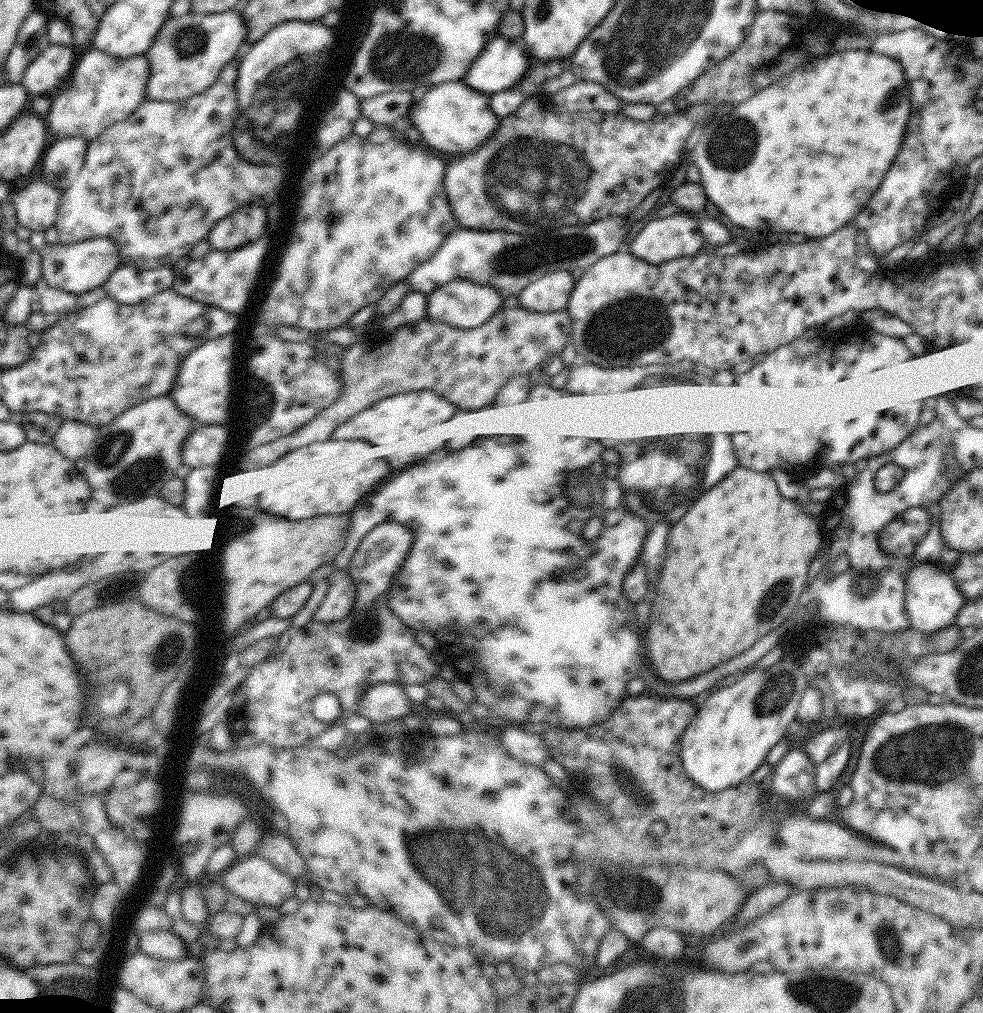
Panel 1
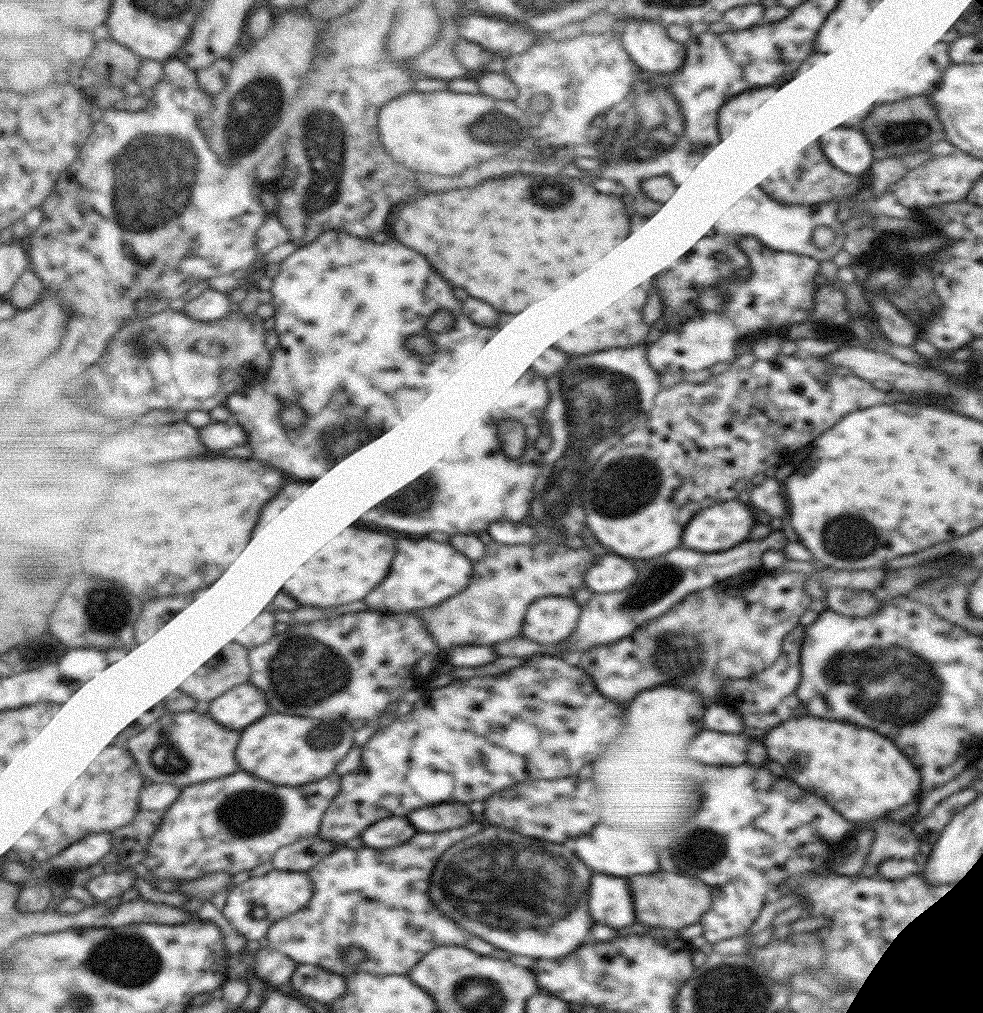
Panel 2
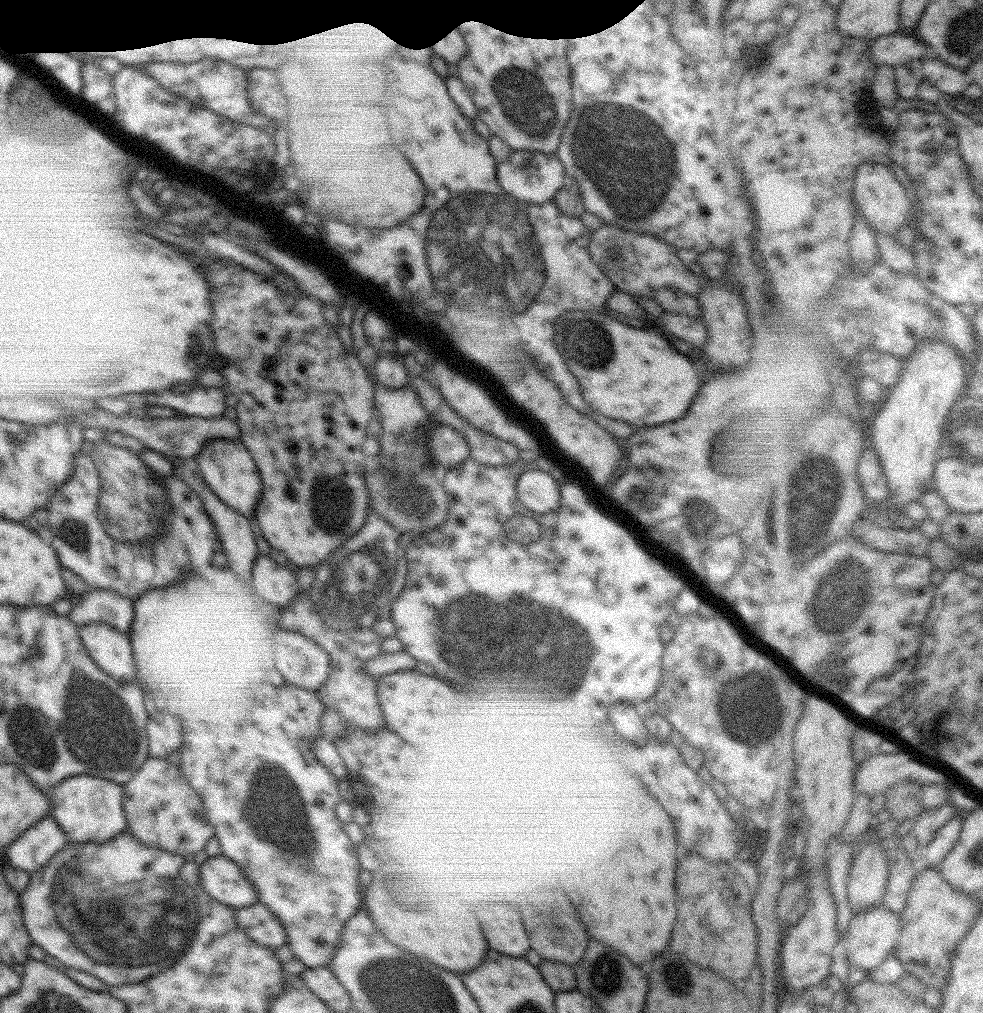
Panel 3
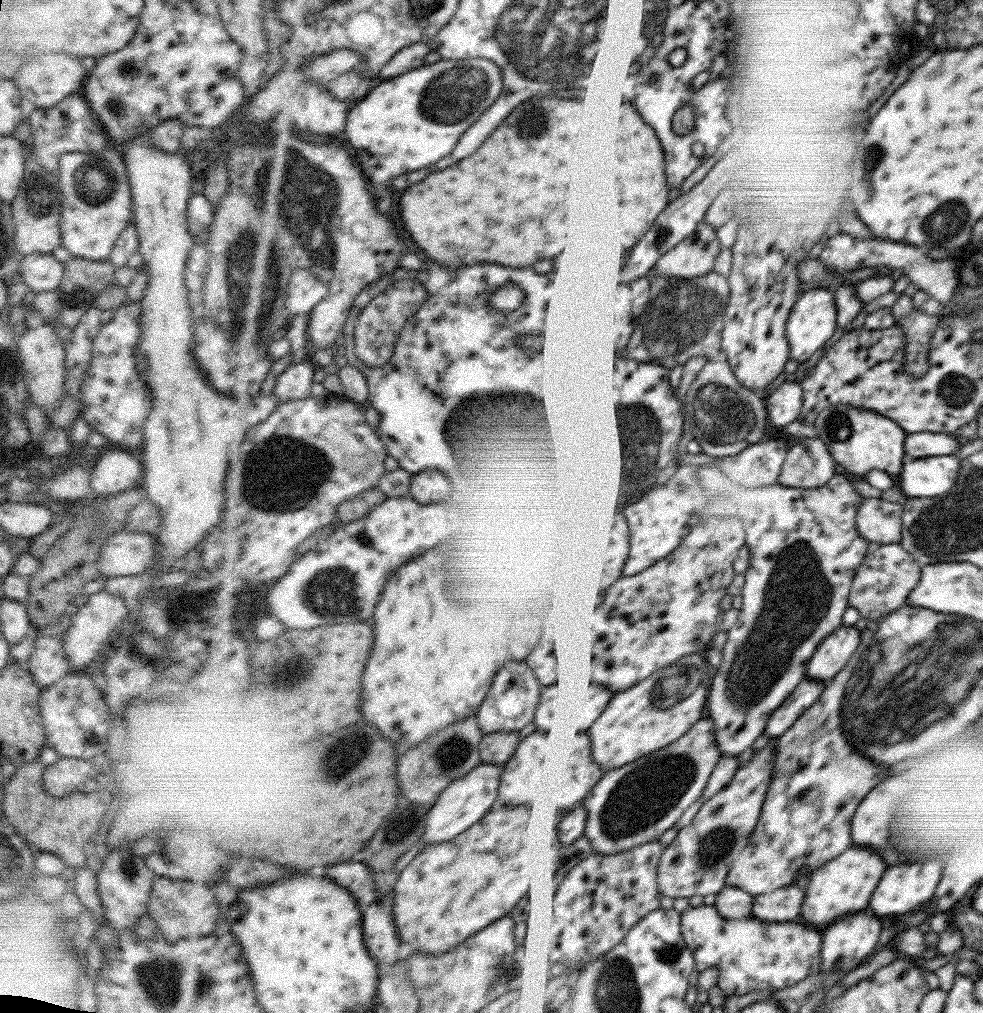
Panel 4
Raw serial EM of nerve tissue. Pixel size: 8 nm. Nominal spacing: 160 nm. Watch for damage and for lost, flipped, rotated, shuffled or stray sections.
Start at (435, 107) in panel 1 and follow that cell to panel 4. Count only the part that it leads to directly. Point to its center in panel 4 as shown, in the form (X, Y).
(857, 439)

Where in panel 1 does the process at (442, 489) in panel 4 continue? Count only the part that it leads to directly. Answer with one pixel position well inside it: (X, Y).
(287, 605)

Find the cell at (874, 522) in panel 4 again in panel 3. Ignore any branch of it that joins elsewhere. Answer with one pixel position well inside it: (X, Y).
(166, 733)

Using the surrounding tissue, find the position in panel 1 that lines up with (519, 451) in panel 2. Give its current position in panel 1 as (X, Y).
(584, 469)

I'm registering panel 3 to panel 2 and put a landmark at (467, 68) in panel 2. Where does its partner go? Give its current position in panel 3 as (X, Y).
(643, 305)

